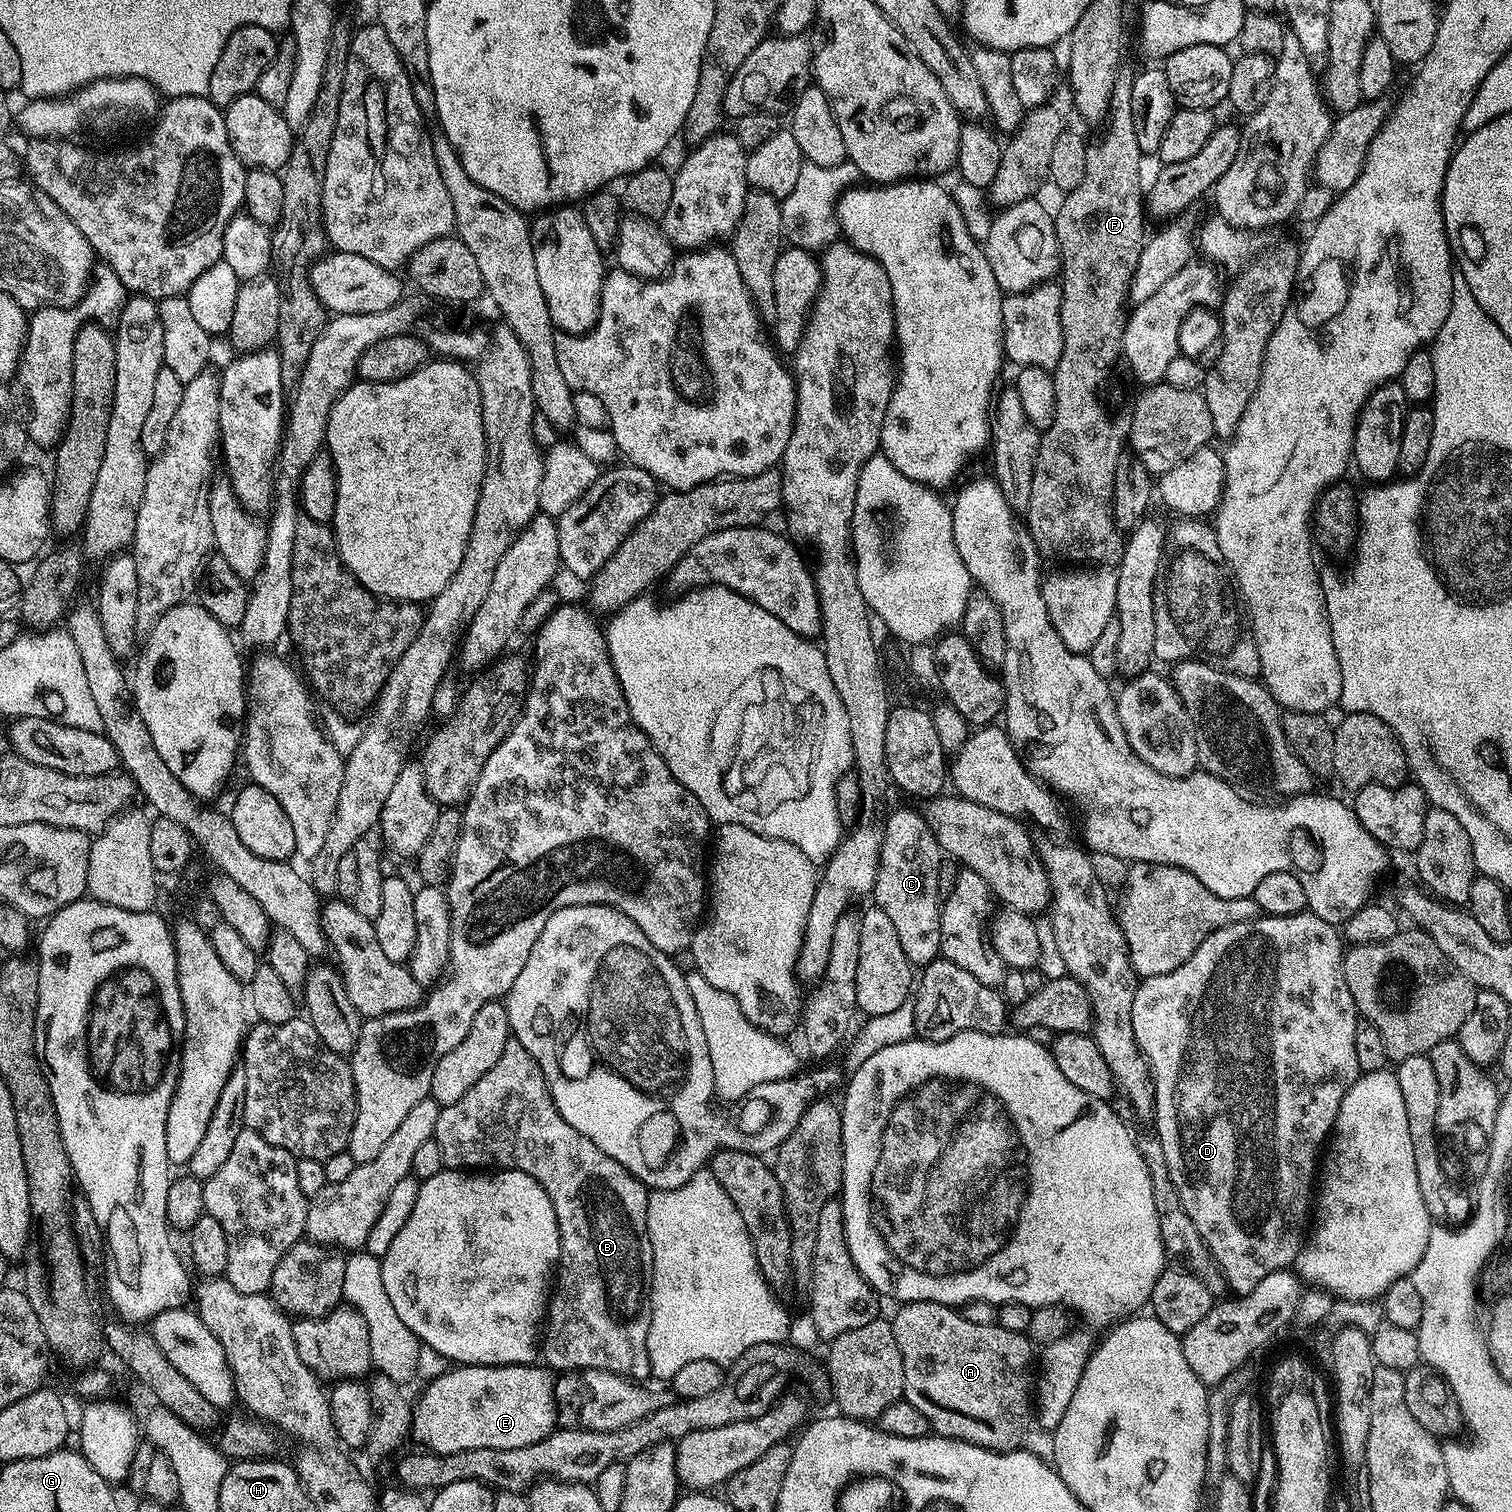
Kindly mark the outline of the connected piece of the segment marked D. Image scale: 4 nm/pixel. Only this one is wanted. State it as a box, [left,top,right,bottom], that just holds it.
[1132,910,1362,1294]

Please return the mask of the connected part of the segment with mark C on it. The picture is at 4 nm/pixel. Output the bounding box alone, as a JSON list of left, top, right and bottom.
[870,808,942,966]

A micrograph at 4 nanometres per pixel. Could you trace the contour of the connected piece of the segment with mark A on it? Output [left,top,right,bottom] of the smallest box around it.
[890,1300,1034,1452]

